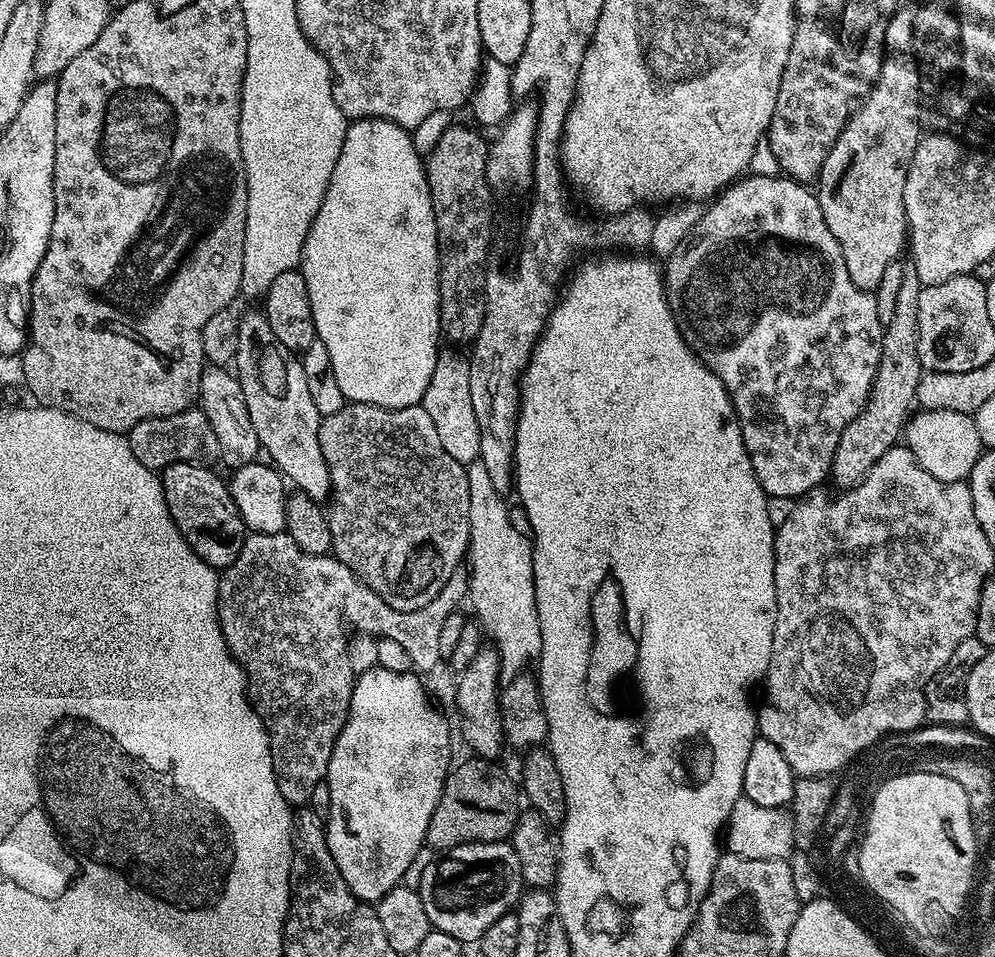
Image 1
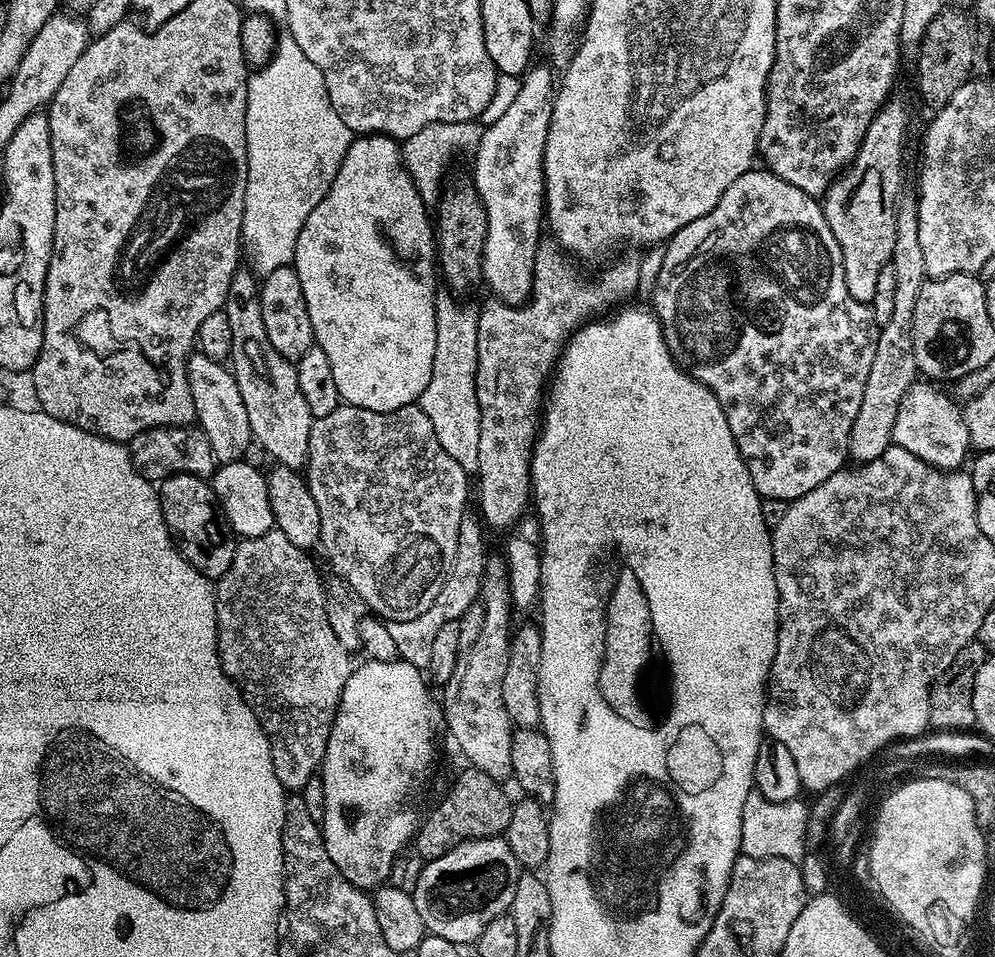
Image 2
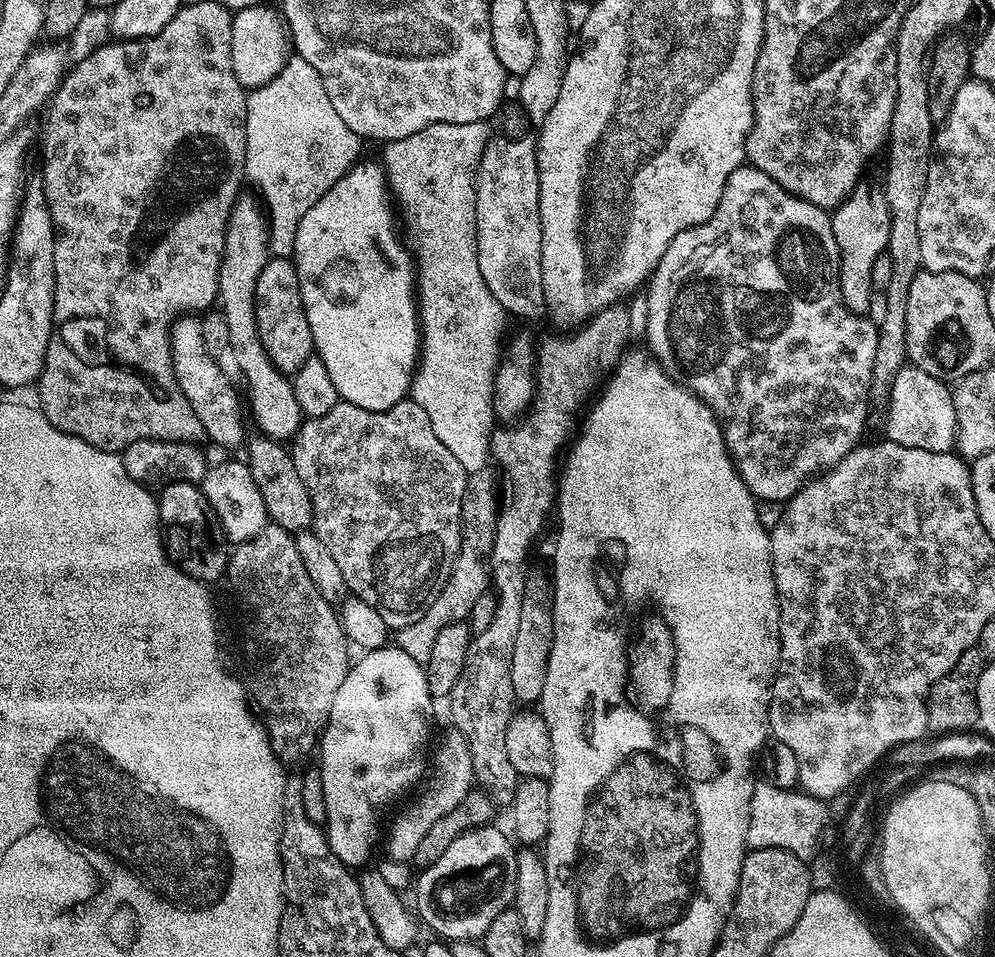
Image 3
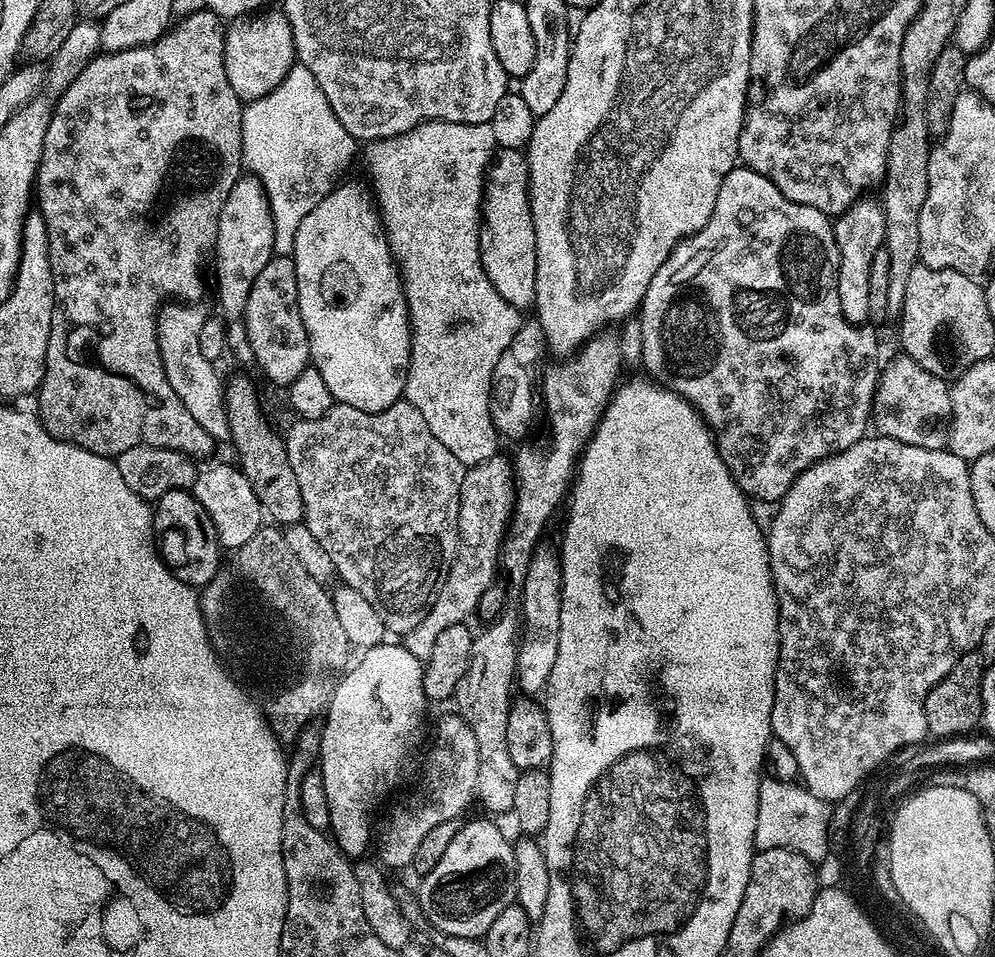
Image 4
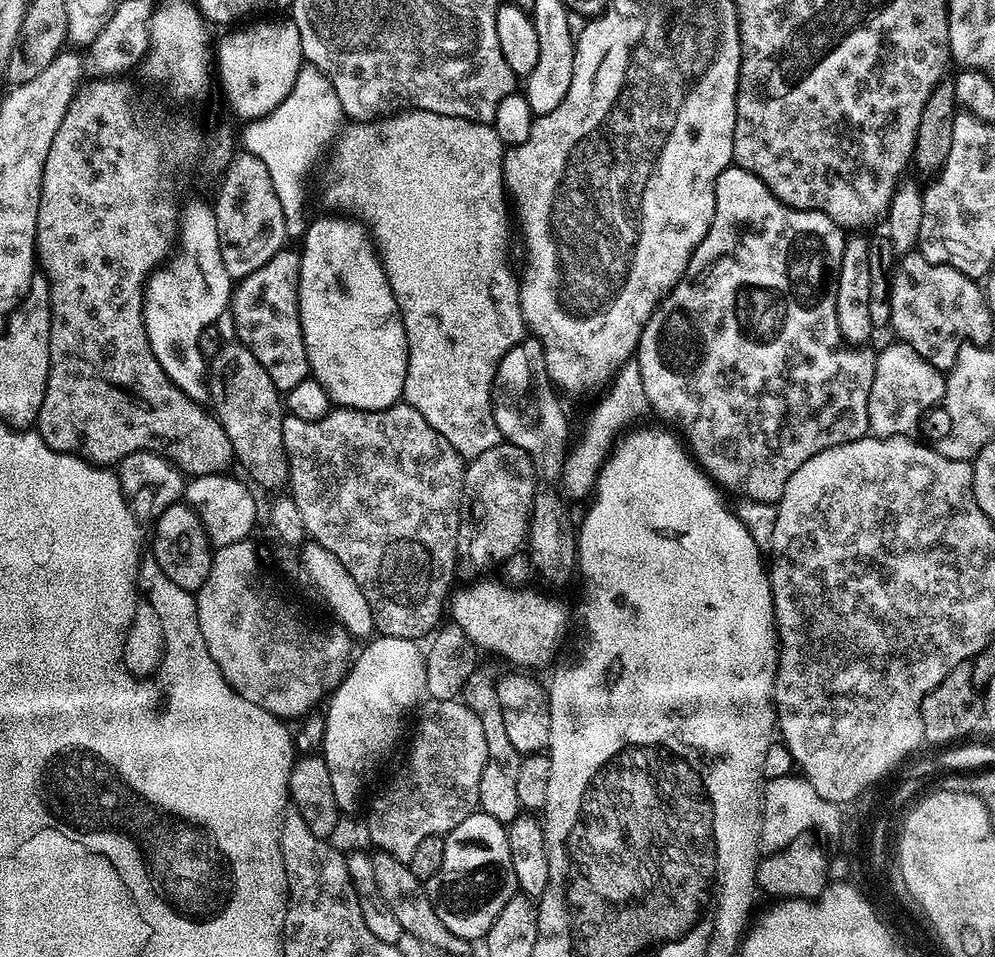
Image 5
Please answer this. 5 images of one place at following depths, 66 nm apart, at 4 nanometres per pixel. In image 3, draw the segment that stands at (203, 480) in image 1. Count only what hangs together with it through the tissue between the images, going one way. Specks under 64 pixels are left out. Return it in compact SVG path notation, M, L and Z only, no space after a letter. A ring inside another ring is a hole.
M183 480L163 485L158 492L160 505L160 527L164 534L164 548L168 557L190 578L205 586L212 586L216 579L223 577L228 570L230 541L218 522L218 514L205 498L199 484Z

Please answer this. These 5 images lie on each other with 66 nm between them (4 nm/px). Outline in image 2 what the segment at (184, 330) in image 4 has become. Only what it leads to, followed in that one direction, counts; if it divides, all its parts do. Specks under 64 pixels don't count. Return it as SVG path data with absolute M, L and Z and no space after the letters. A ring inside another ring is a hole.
M198 350L188 357L188 381L190 382L190 398L194 398L196 411L195 423L210 438L212 449L220 464L228 464L232 460L241 459L248 447L253 447L254 441L250 430L250 418L246 415L246 406L242 403L242 390L238 390L238 382L232 377L231 371L223 363L211 360Z

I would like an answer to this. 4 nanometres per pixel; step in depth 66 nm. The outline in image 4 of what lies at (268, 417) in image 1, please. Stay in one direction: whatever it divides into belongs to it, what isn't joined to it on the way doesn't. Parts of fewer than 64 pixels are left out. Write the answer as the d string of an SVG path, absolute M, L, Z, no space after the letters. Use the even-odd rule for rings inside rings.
M251 174L241 175L240 180L234 182L230 198L226 198L226 206L222 206L222 214L218 218L214 257L216 256L216 300L221 308L219 311L225 321L236 320L236 324L227 325L227 351L233 352L244 364L251 365L254 359L250 338L246 338L246 326L240 321L244 318L250 286L254 286L254 278L262 274L262 266L266 266L266 262L272 260L273 246L274 222L260 179Z

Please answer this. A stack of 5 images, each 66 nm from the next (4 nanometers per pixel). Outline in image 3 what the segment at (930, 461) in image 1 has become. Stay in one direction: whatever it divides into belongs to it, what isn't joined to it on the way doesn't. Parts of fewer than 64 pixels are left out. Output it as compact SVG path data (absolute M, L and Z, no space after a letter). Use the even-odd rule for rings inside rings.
M905 366L892 383L886 407L888 421L884 428L888 431L887 439L891 443L931 452L950 452L956 448L954 392L945 381L934 378L934 374L926 374L926 370L915 366Z

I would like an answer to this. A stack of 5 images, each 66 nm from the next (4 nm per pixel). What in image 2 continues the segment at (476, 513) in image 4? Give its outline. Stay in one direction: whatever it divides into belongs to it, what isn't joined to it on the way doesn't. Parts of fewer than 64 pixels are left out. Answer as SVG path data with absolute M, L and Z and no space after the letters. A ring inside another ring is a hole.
M465 514L462 518L462 526L458 530L458 554L454 554L452 573L446 578L438 598L434 598L434 606L430 606L426 614L418 614L418 618L393 620L388 624L390 634L394 634L399 659L410 661L415 668L427 669L434 638L440 627L446 626L446 622L458 620L472 603L480 600L480 587L484 584L488 557L484 554L485 525L477 520L472 514Z

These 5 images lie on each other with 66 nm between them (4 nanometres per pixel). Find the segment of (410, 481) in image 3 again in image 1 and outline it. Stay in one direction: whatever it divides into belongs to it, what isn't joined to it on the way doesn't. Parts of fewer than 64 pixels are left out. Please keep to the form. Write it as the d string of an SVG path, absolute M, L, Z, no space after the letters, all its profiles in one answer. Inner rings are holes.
M345 403L338 414L330 414L323 417L320 421L318 430L318 442L322 458L326 460L326 466L330 470L330 482L332 490L330 493L330 503L326 508L328 525L330 526L330 538L332 539L331 555L337 560L341 560L356 578L362 581L366 586L399 612L413 612L438 598L438 590L465 563L468 555L468 539L470 538L470 490L466 486L467 467L459 464L450 454L446 454L446 446L438 439L438 429L434 426L430 414L420 404L415 404L409 408L379 408L369 404Z

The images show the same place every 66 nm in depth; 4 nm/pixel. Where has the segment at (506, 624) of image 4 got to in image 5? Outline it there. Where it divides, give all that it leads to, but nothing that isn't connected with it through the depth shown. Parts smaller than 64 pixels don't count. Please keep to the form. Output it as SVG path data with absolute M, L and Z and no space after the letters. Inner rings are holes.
M477 667L474 674L466 682L462 693L462 703L474 714L478 714L478 722L482 722L482 731L486 734L486 750L488 761L482 770L482 782L478 782L479 811L490 814L502 825L509 825L517 816L521 815L522 809L518 802L518 766L522 754L514 750L510 738L506 735L506 722L502 718L502 706L498 700L496 682L498 672L492 668Z

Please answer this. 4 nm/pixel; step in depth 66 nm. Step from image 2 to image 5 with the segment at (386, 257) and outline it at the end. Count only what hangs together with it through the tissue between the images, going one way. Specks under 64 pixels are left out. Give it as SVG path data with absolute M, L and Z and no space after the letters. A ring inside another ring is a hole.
M344 214L336 215L340 216L320 216L312 225L309 223L303 229L303 232L305 231L304 245L299 245L298 248L300 254L300 325L302 326L302 338L306 346L308 370L311 379L322 382L322 386L326 390L328 397L332 400L333 405L341 408L357 408L367 412L377 412L397 403L404 395L404 383L408 373L406 330L402 326L402 314L400 313L398 302L394 298L394 290L390 290L390 282L386 278L384 267L378 255L378 249L368 229L364 227L361 221L355 218L349 218Z

